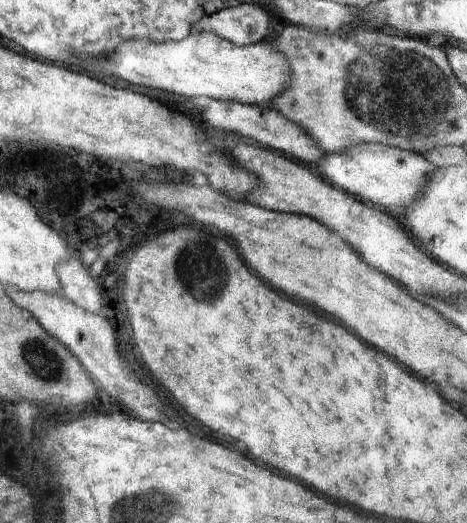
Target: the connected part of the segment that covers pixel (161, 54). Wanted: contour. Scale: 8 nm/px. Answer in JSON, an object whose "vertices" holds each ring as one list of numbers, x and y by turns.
{"vertices":[[209,32,175,40,151,42,133,39,121,43,112,55,91,64,103,74,115,74,131,84,167,90,181,96,203,96,222,101,268,106,291,80,291,66,285,54,277,52,271,41,236,45]]}

